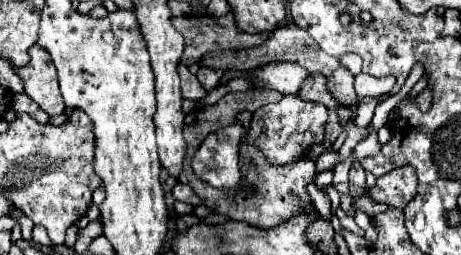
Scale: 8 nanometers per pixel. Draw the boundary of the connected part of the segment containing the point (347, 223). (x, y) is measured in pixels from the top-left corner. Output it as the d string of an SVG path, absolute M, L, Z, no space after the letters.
M336 211L336 215L338 215L338 219L340 219L340 223L342 223L342 227L344 229L348 229L350 233L354 233L354 235L364 235L364 231L354 223L354 219L352 217L348 217L344 211Z

